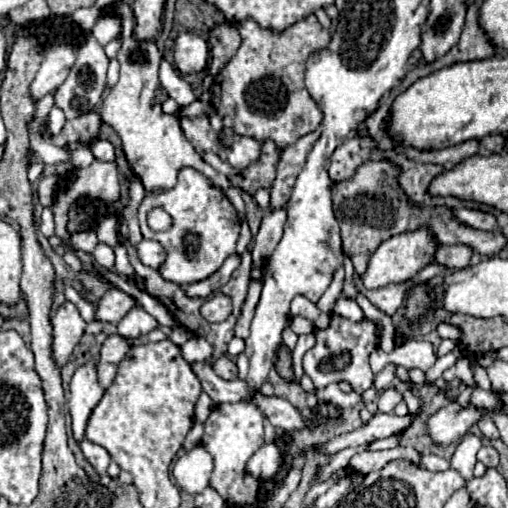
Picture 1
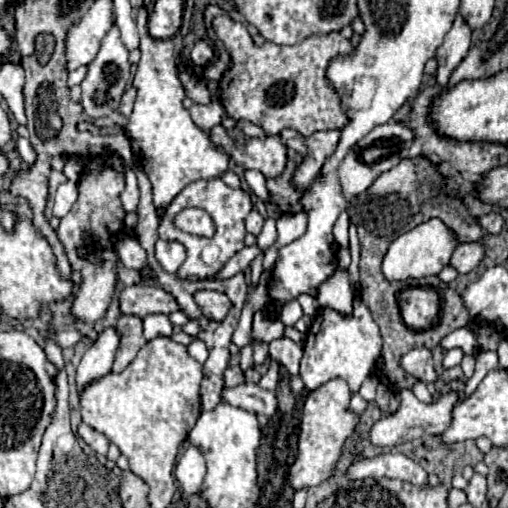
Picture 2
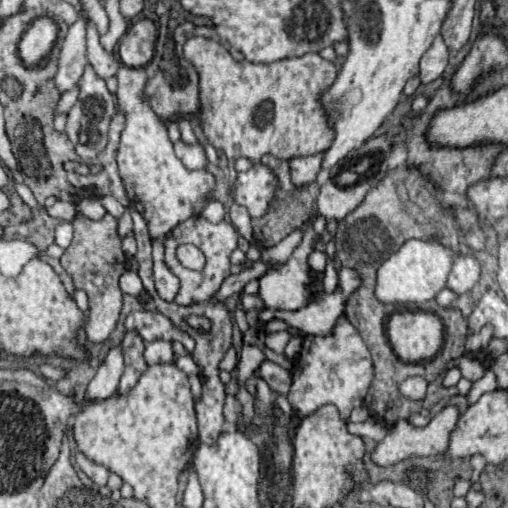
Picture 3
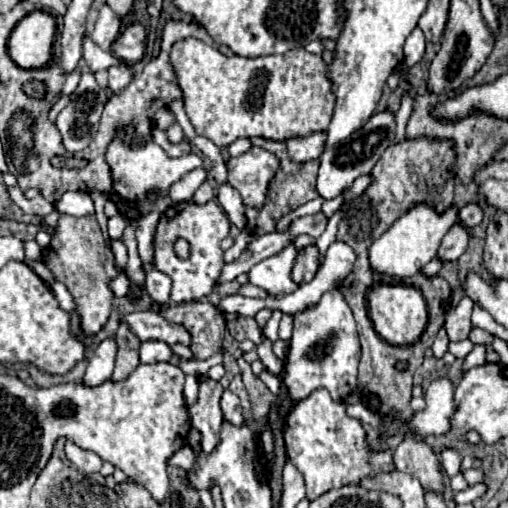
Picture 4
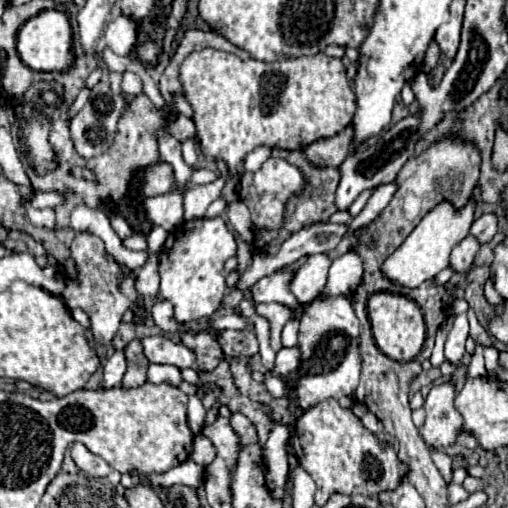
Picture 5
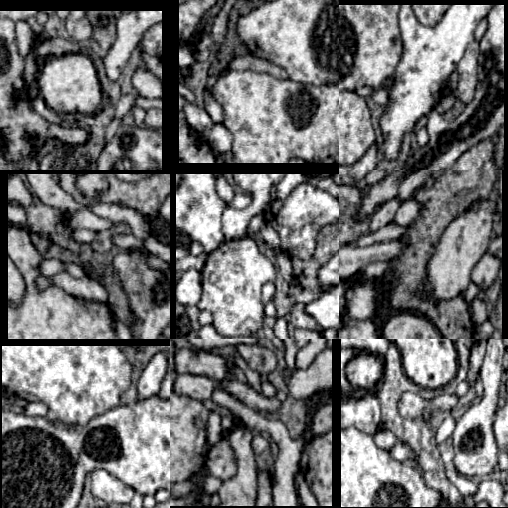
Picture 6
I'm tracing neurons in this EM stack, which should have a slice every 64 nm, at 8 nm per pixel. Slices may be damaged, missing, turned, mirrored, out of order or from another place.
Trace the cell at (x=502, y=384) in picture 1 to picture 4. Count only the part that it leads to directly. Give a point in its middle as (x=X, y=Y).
(x=490, y=399)

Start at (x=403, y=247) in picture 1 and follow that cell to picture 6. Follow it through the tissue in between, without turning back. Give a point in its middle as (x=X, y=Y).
(x=464, y=241)

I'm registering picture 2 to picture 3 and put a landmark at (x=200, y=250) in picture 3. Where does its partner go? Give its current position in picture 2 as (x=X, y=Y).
(x=212, y=217)

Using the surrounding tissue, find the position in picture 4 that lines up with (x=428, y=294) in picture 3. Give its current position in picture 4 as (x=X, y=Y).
(x=414, y=271)

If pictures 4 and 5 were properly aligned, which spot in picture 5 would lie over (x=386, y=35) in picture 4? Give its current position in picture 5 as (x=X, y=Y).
(x=404, y=43)

